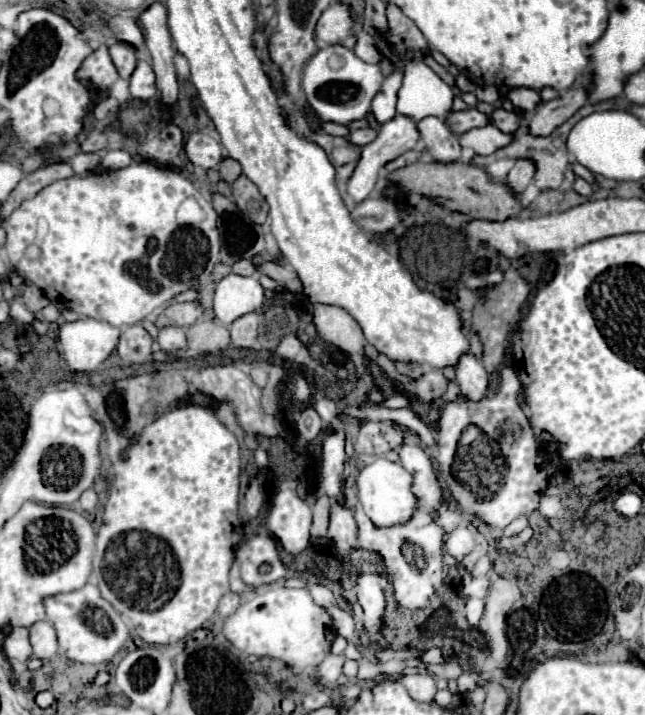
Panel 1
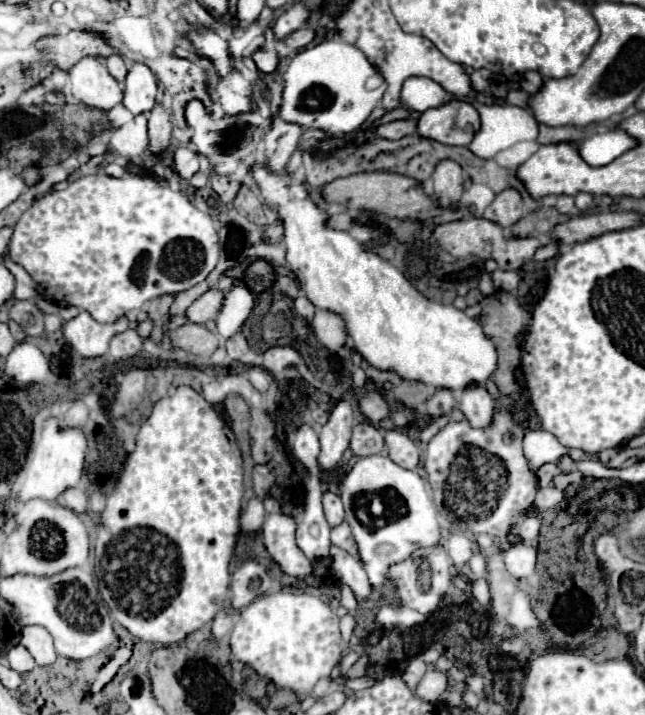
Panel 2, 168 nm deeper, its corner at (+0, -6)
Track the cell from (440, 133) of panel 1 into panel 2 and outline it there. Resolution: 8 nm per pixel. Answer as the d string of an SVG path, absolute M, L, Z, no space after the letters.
M441 159L433 171L435 199L443 207L455 207L463 193L463 169L451 159Z

